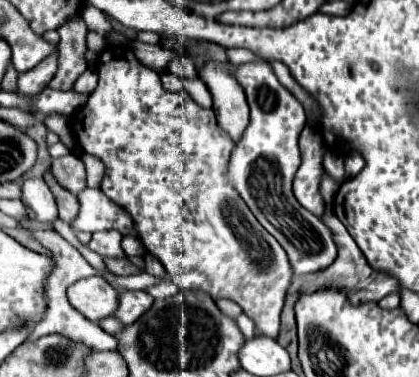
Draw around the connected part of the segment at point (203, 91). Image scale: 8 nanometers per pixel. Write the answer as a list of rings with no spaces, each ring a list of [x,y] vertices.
[[[194,76],[194,78],[182,78],[184,88],[188,90],[188,94],[192,96],[192,100],[196,104],[200,104],[202,108],[212,108],[212,98],[210,98],[210,90],[206,84],[202,84],[202,78]]]

